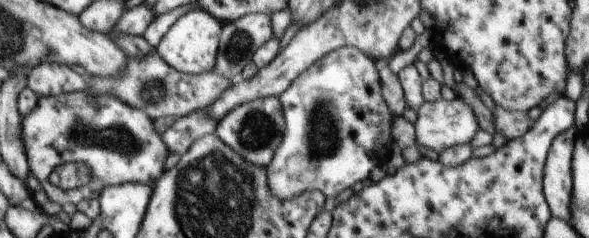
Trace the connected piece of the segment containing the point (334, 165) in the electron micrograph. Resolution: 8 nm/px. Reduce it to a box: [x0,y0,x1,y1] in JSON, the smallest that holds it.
[267,47,394,200]

